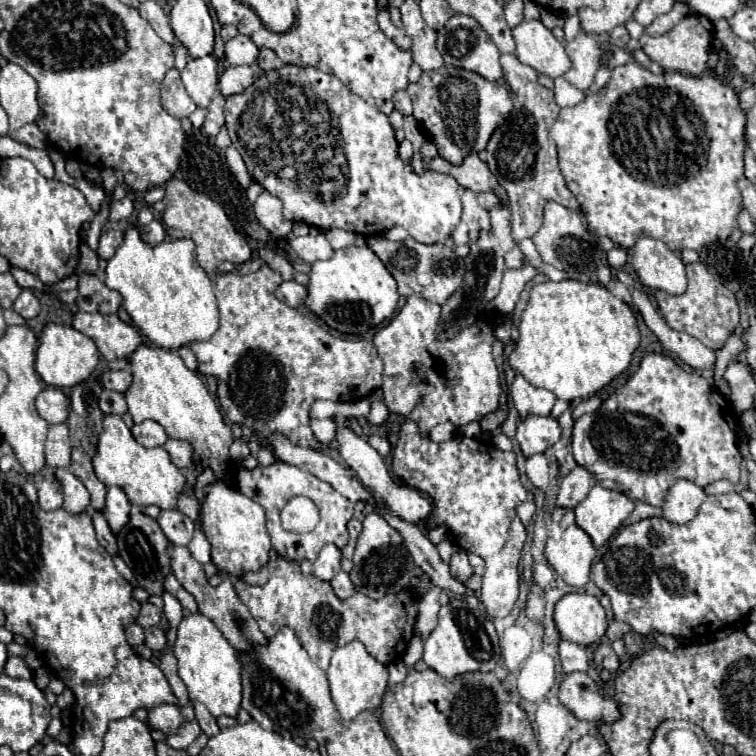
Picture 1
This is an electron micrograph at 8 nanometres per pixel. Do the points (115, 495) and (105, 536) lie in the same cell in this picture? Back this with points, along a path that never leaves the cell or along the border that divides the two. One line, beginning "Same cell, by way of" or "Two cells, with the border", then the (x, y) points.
Two cells, with the border (103, 510), (104, 515), (106, 516), (106, 521), (110, 526), (110, 529), (112, 529), (112, 531), (116, 535)

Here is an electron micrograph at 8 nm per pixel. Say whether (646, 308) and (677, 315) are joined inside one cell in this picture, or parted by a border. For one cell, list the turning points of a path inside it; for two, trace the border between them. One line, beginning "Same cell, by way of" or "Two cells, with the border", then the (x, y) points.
Two cells, with the border (656, 305), (659, 314), (665, 319), (668, 327), (671, 327), (674, 331), (688, 333), (688, 335), (699, 339), (706, 347), (715, 350)

